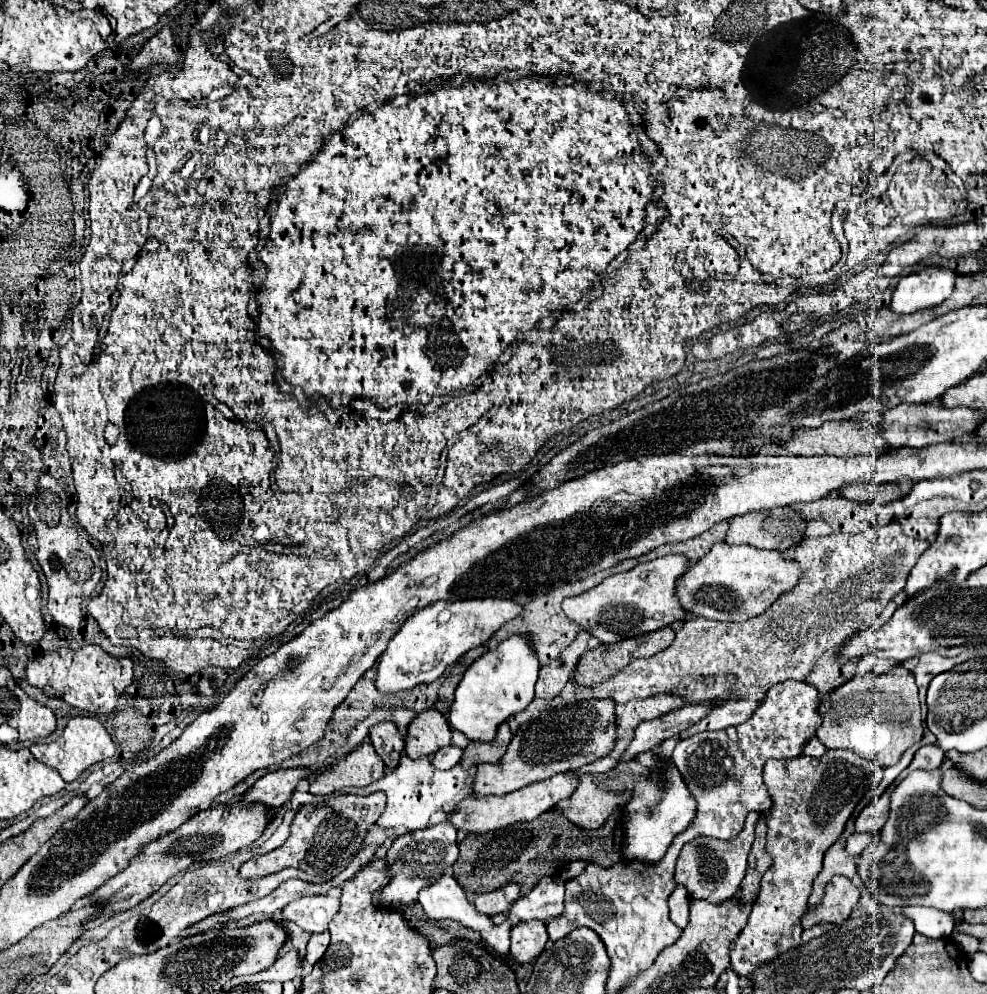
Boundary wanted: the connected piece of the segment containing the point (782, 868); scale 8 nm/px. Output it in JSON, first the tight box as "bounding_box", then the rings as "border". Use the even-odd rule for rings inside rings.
{"bounding_box":[731,750,883,976],"border":[[[827,750],[821,758],[797,756],[793,760],[767,760],[763,768],[763,780],[767,784],[773,806],[769,810],[767,820],[767,852],[773,860],[771,868],[761,878],[761,892],[753,904],[753,912],[747,920],[747,926],[739,932],[735,942],[731,942],[731,966],[739,976],[749,976],[759,962],[765,964],[789,948],[801,944],[801,926],[799,918],[807,910],[807,900],[811,896],[813,880],[821,870],[821,860],[825,850],[839,838],[845,822],[849,820],[853,808],[859,798],[873,786],[877,786],[883,778],[883,768],[875,766],[875,762],[865,760],[849,750]]]}

